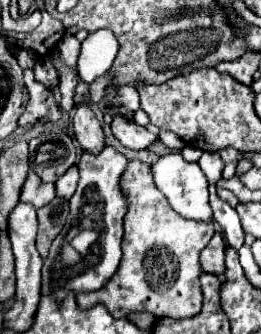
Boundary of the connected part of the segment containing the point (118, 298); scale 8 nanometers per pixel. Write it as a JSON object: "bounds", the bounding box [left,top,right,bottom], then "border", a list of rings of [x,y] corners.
{"bounds":[77,160,215,318],"border":[[[133,160],[121,180],[129,196],[129,212],[125,216],[123,258],[113,278],[97,292],[77,294],[81,310],[103,304],[113,318],[125,318],[131,312],[149,312],[157,318],[191,318],[203,308],[203,290],[199,284],[199,254],[215,234],[213,224],[195,222],[179,216],[169,208],[165,196],[153,184],[149,166]]]}

